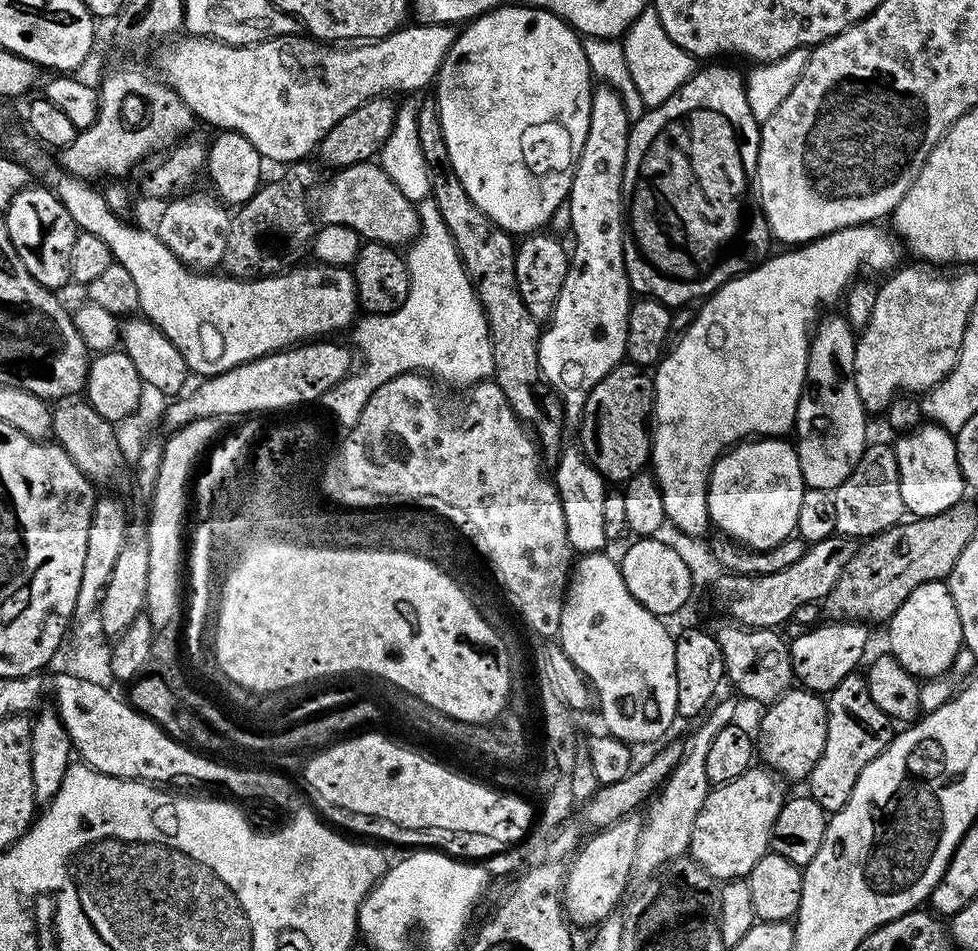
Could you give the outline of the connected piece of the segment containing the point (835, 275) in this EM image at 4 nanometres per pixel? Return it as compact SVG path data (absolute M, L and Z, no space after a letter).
M858 224L855 228L843 228L837 232L831 232L830 235L818 238L810 244L796 246L791 250L784 250L781 256L769 255L767 259L757 264L756 267L748 269L741 276L735 276L734 279L728 280L717 292L712 293L699 305L692 324L676 340L676 349L673 352L671 349L659 361L658 367L655 369L657 372L654 372L654 431L652 432L650 471L662 490L662 504L666 506L667 523L671 527L673 524L678 531L685 532L688 536L700 536L707 528L710 528L708 519L708 479L716 461L729 448L747 441L749 438L784 438L795 429L796 411L798 410L800 395L804 389L806 366L808 365L808 341L814 331L814 325L821 315L820 307L823 304L834 303L836 296L838 298L843 297L849 285L863 273L860 272L863 268L869 268L872 272L885 271L884 273L887 273L897 267L897 241L891 235L889 236L880 229L880 226L873 226L872 224Z

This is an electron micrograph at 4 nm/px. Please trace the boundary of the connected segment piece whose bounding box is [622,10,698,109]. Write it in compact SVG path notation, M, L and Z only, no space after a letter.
M646 10L628 27L628 31L622 37L622 43L626 54L626 66L630 68L630 78L634 80L634 87L642 96L645 109L662 106L662 102L666 102L666 98L670 98L685 82L691 80L693 72L697 71L697 57L682 50L682 46L678 46L678 42L674 42L674 38L670 38L670 34L662 30L662 22L654 10Z

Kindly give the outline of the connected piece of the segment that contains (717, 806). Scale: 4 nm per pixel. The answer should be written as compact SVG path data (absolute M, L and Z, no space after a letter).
M753 766L747 768L738 778L734 778L734 782L726 782L713 787L698 814L698 822L694 822L691 859L702 865L717 882L747 878L750 870L754 870L757 862L770 850L768 843L774 826L774 818L778 818L778 810L784 805L786 799L783 786L785 787L781 777L775 772L764 766Z

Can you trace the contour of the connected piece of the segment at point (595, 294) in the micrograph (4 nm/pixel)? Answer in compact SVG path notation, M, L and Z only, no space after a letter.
M600 86L592 93L592 105L590 106L590 130L586 134L586 146L582 146L580 156L576 160L576 173L572 176L572 188L568 191L566 206L570 210L570 233L576 239L576 245L571 245L570 259L568 261L568 273L562 282L562 290L556 299L556 305L552 308L552 316L546 321L546 327L541 331L540 341L538 342L538 366L540 373L544 376L544 381L550 385L552 391L560 397L562 406L564 407L564 419L569 425L579 425L580 415L586 406L586 398L590 394L590 390L594 390L594 386L598 386L598 382L602 382L602 378L606 378L610 374L610 370L614 370L617 364L625 359L626 353L626 326L628 325L628 309L630 307L630 289L628 286L628 275L626 274L626 266L624 265L624 206L620 195L620 187L624 181L624 163L626 162L626 146L628 145L628 129L630 121L626 110L622 106L622 98L618 98L618 94L607 86Z

